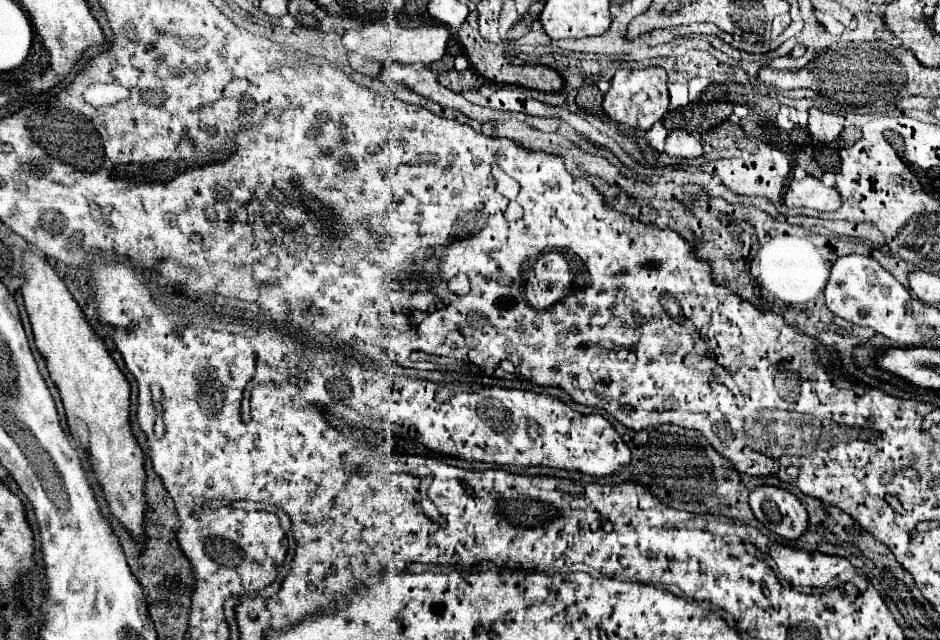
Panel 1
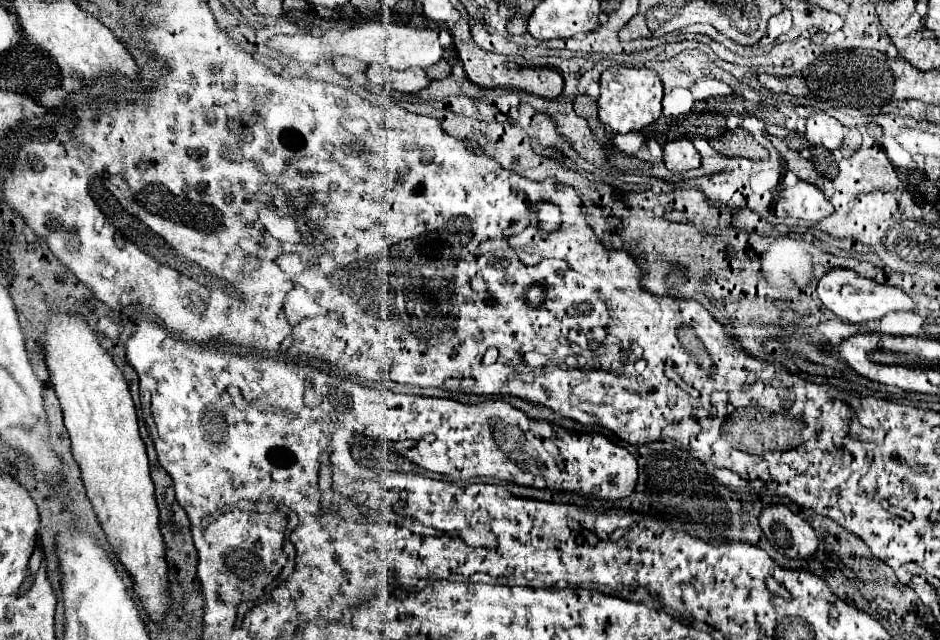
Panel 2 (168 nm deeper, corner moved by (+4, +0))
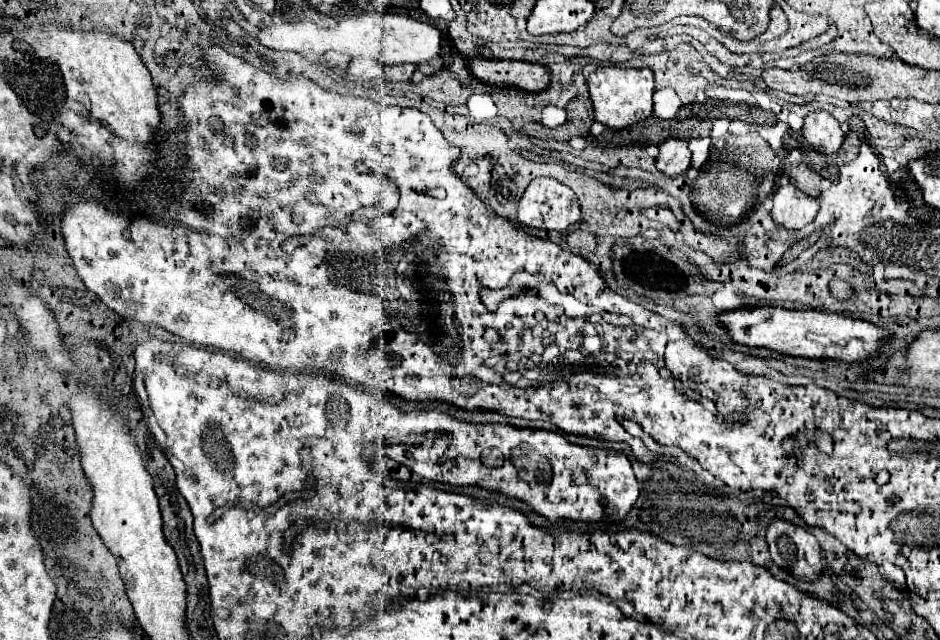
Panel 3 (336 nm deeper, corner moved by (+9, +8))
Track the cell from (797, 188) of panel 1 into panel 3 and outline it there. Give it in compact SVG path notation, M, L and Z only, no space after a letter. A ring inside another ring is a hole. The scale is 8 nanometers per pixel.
M792 183L780 187L774 195L774 207L770 211L776 225L782 225L786 229L802 229L808 223L814 221L820 205L816 199L808 197L800 189L796 189Z

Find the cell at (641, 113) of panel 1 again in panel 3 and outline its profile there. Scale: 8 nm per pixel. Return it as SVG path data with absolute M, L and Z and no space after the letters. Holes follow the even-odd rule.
M586 65L584 79L588 83L590 101L594 107L594 119L608 129L624 129L634 123L642 123L652 115L652 93L654 73L650 69L622 69L622 67L600 67Z

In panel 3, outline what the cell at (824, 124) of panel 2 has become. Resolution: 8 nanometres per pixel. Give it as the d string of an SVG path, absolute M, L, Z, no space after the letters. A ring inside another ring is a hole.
M814 111L806 115L802 135L816 151L826 155L836 153L844 143L844 133L838 121L824 111Z

